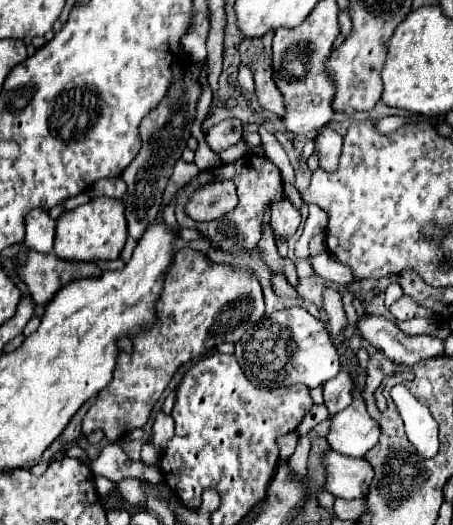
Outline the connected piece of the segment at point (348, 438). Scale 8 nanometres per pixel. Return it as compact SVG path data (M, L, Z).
M356 389L352 403L330 417L332 425L326 435L328 445L350 457L364 457L368 449L372 449L378 443L380 427L378 423L368 415L364 401L360 399L360 391Z

